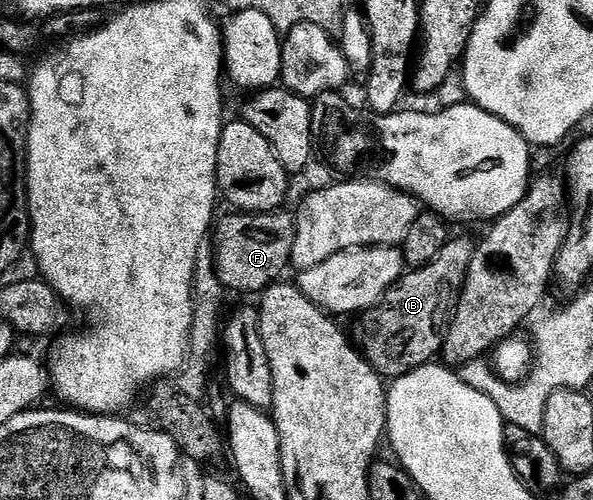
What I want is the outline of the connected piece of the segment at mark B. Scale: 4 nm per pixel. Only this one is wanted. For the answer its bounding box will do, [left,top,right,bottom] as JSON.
[295,236,473,378]

